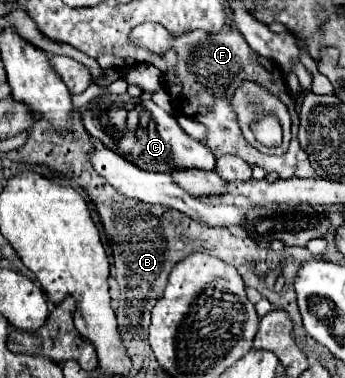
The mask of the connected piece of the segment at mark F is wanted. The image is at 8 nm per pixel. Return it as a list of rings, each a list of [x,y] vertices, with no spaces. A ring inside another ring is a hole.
[[[143,23],[131,31],[131,41],[135,45],[147,47],[157,55],[165,55],[171,49],[177,53],[177,65],[173,71],[163,73],[163,85],[171,97],[171,103],[179,113],[205,125],[207,135],[205,139],[201,139],[201,143],[207,145],[215,157],[227,153],[239,155],[243,161],[251,165],[259,165],[267,173],[269,171],[279,173],[281,179],[293,177],[299,141],[291,141],[287,153],[283,155],[263,155],[243,139],[243,133],[239,129],[237,113],[231,107],[231,95],[235,93],[235,85],[241,85],[243,81],[253,81],[257,85],[263,85],[271,95],[279,97],[281,103],[291,113],[295,113],[295,97],[287,89],[285,73],[281,71],[281,67],[275,61],[255,53],[237,29],[231,31],[231,27],[223,27],[219,33],[195,29],[195,31],[185,31],[177,37],[171,35],[167,29],[163,29],[159,23]]]

